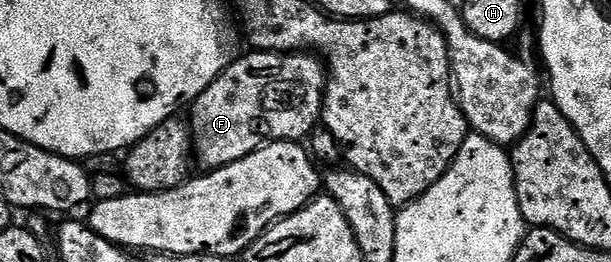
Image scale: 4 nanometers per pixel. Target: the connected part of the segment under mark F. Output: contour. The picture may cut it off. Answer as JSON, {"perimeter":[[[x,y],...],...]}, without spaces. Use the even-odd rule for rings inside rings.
{"perimeter":[[[249,51],[247,54],[241,55],[232,61],[231,66],[220,75],[213,84],[206,86],[206,90],[202,95],[193,100],[190,105],[192,111],[192,120],[190,119],[190,144],[194,149],[194,160],[204,167],[204,170],[215,170],[225,168],[228,164],[238,162],[243,156],[249,156],[251,152],[258,148],[263,148],[265,144],[273,140],[294,140],[303,141],[303,136],[308,136],[315,130],[316,124],[321,123],[322,113],[324,111],[324,89],[326,87],[326,68],[323,63],[315,55],[312,54],[285,54],[282,52],[257,52]]]}

